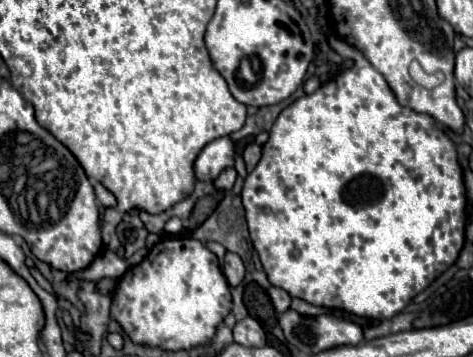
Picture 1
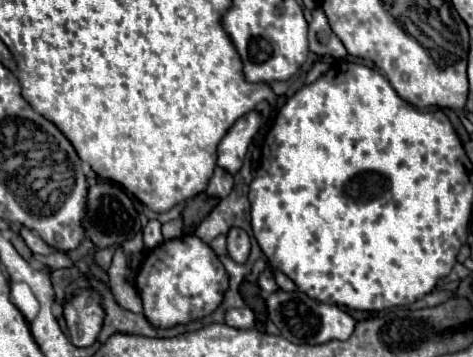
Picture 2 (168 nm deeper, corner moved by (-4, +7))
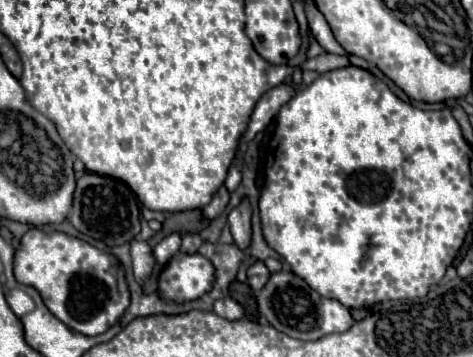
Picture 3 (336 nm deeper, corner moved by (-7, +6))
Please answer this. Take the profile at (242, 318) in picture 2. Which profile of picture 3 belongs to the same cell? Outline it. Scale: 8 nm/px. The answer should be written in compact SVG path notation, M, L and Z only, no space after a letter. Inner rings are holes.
M222 298L214 302L214 312L226 320L240 320L244 318L244 308L232 300L232 298Z

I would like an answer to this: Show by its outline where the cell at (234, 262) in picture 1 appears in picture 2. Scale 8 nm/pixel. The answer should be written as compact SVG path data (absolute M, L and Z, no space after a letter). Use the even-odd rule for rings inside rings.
M231 227L227 233L227 251L233 257L233 261L245 263L245 259L249 257L249 249L251 249L249 235L239 227Z

